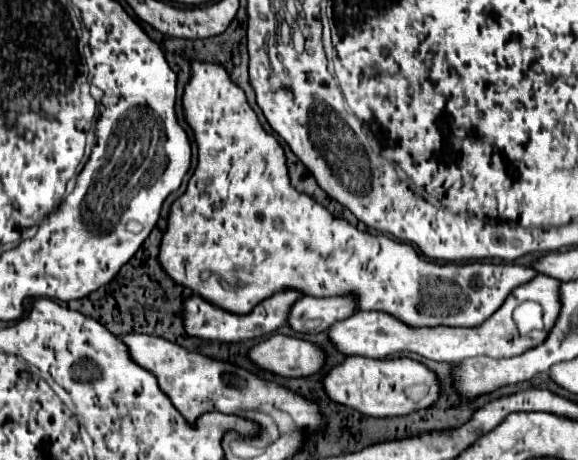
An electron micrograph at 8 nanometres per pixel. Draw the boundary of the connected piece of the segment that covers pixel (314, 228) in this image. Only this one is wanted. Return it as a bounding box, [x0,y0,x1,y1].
[158,61,536,327]

